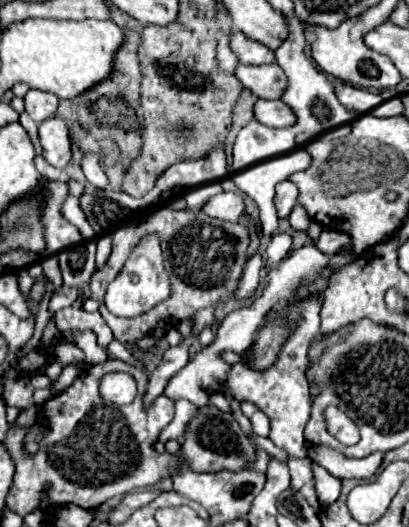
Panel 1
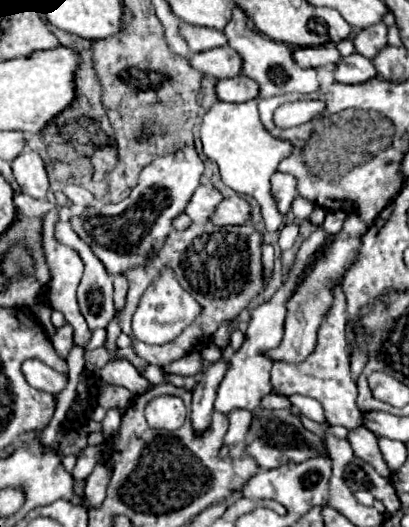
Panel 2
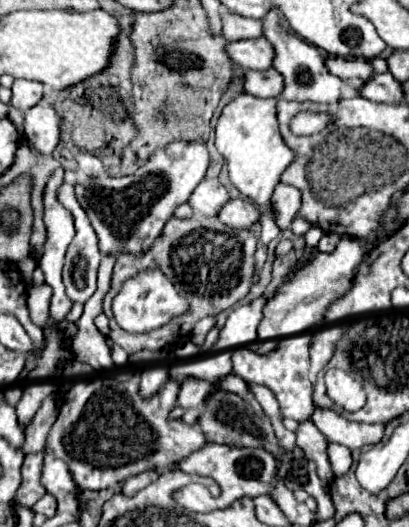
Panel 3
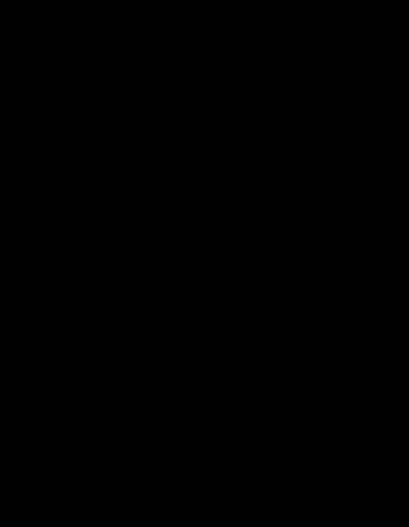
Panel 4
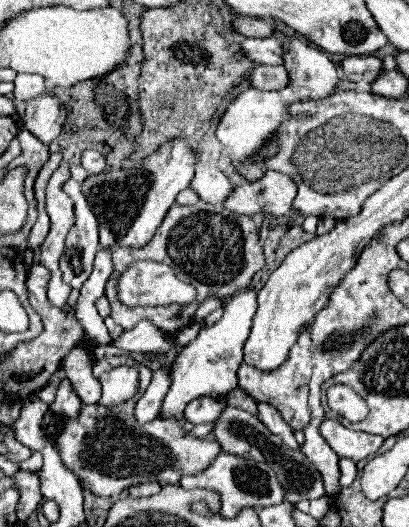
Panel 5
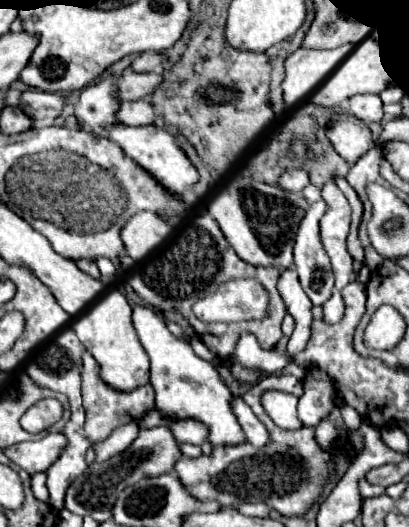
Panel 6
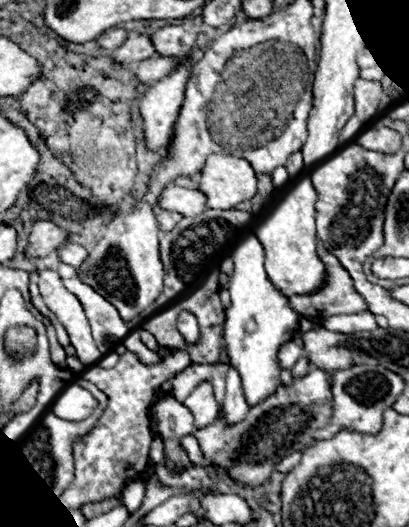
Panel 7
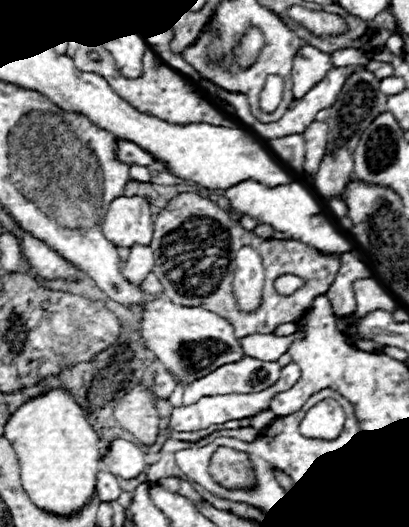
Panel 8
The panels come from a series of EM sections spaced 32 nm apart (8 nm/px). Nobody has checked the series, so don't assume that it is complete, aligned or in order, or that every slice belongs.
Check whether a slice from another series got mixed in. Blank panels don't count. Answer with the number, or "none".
none

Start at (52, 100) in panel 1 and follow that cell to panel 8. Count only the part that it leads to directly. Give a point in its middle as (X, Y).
(107, 484)

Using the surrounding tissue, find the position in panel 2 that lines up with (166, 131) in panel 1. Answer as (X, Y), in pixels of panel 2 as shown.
(132, 133)

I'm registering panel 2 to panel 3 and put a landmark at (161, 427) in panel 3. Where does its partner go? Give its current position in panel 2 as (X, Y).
(218, 464)

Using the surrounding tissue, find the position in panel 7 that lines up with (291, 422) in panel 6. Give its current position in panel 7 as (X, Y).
(204, 415)

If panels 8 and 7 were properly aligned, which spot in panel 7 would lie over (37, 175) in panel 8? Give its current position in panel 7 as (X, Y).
(245, 77)

